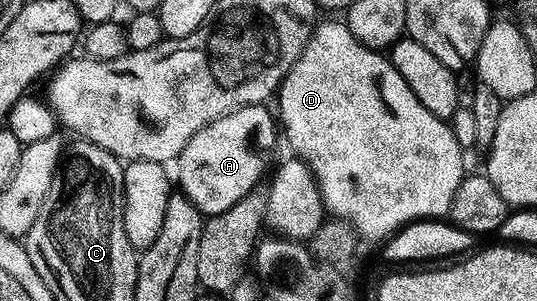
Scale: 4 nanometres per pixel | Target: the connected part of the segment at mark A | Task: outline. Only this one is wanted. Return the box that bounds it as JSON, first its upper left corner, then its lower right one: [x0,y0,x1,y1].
[175,105,278,217]

